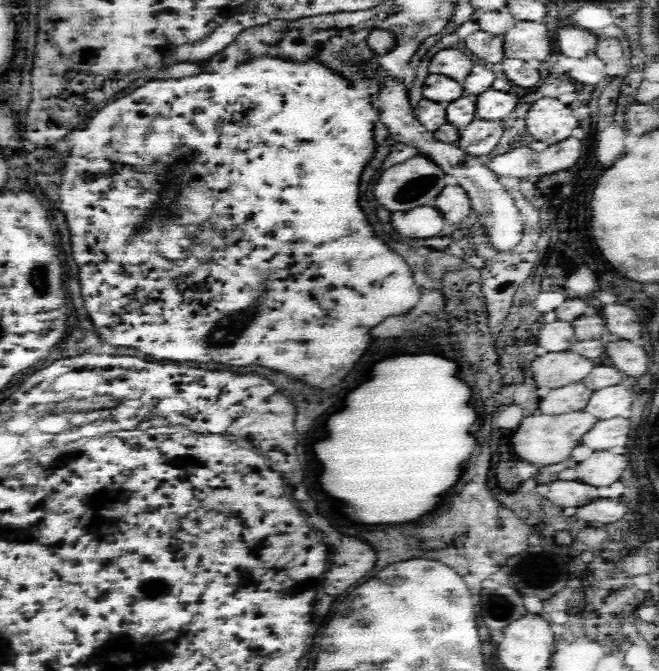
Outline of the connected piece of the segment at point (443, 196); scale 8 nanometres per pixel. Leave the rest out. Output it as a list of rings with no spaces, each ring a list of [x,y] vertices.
[[[446,184],[432,206],[436,206],[436,210],[444,216],[446,224],[460,224],[470,214],[470,210],[474,210],[470,202],[472,200],[462,186]]]

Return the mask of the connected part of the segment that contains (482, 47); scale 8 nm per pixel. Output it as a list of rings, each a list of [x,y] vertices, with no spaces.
[[[476,30],[474,34],[466,36],[466,46],[474,56],[478,56],[480,60],[484,60],[492,66],[500,66],[506,60],[504,36],[494,36],[484,30]]]

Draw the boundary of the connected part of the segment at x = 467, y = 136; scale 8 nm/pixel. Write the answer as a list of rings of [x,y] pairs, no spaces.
[[[474,120],[464,130],[460,130],[458,146],[464,154],[474,158],[486,158],[498,144],[504,132],[502,122],[488,122],[488,120]]]

